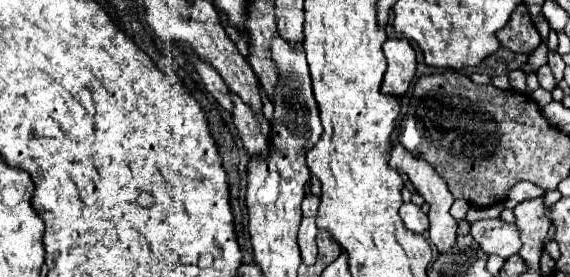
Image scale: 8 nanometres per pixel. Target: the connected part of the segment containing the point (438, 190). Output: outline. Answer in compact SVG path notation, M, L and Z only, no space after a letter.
M398 132L392 134L392 156L390 156L390 166L398 172L406 172L408 178L412 180L412 184L416 186L416 190L424 196L424 200L430 204L430 242L438 248L438 252L448 254L454 248L454 240L456 240L456 220L450 216L450 206L454 202L454 196L450 194L448 186L444 184L444 180L440 180L440 176L436 176L434 168L428 166L424 160L416 160L414 156L408 156L408 152L398 144Z

